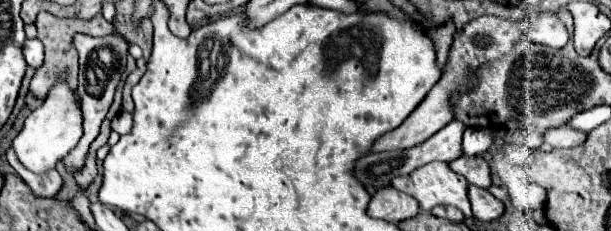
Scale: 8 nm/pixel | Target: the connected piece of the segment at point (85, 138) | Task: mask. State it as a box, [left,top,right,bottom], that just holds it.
[64,33,126,173]

